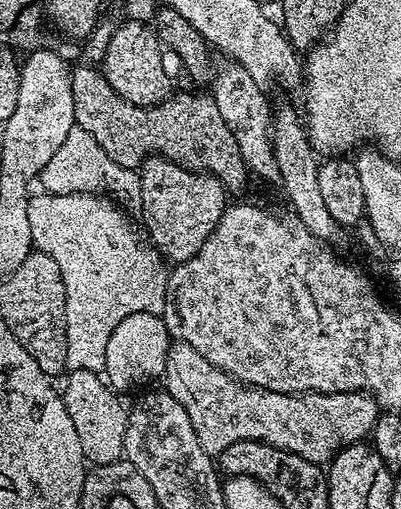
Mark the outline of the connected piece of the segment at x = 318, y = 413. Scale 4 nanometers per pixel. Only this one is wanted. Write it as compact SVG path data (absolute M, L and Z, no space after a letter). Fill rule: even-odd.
M182 342L170 345L165 371L165 389L185 408L189 421L200 440L204 451L218 454L225 446L233 446L233 442L242 440L260 440L262 444L272 444L286 452L305 458L312 466L326 465L331 457L341 448L348 448L356 442L363 442L371 435L371 427L381 414L381 409L375 403L374 396L362 392L305 392L292 394L289 392L266 392L264 388L253 388L234 380L225 374L213 362L201 358L193 346Z

